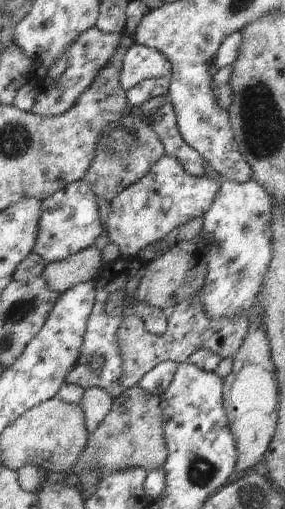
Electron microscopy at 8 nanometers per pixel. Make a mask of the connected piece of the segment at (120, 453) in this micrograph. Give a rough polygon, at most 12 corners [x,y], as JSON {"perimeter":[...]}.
{"perimeter":[[125,389],[71,476],[167,462],[161,397]]}

